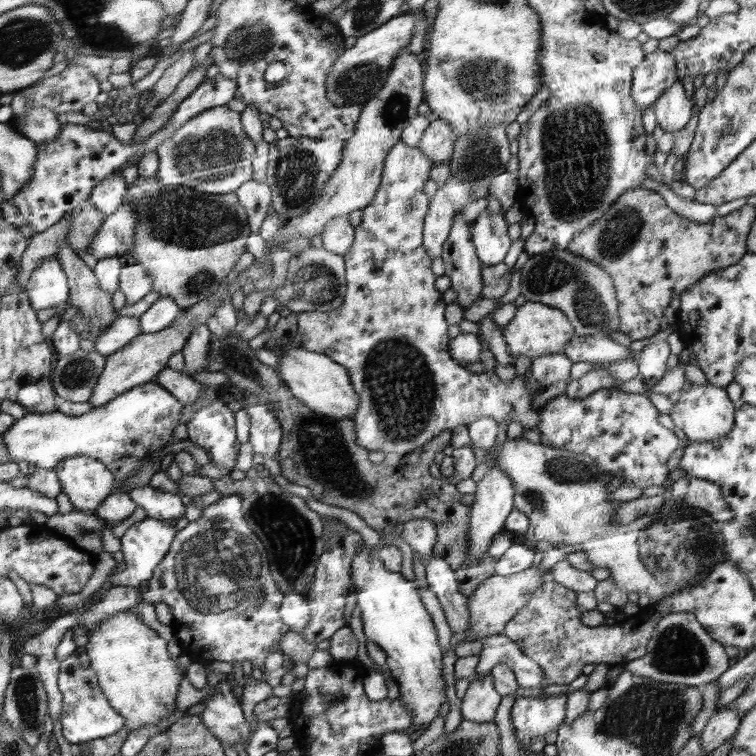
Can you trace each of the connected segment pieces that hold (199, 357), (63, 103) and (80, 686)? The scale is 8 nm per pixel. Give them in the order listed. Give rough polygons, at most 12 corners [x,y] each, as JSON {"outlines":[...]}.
{"outlines":[[[206,324],[190,331],[182,349],[183,373],[207,370],[212,334]],[[82,65],[14,92],[13,120],[26,105],[80,112],[104,88]],[[59,664],[62,733],[72,746],[125,729],[95,670]]]}

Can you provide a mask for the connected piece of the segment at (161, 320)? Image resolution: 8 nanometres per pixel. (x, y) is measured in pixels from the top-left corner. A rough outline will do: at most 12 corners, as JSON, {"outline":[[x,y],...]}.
{"outline":[[160,297],[138,318],[140,332],[168,329],[180,317],[170,298]]}

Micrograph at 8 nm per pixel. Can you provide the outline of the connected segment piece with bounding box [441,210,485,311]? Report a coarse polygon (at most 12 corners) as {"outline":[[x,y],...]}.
{"outline":[[463,210],[441,253],[445,276],[466,311],[485,288],[483,263]]}

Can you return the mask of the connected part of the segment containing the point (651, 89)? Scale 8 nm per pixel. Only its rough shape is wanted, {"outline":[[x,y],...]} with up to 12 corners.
{"outline":[[659,49],[634,69],[633,98],[642,110],[681,80]]}

